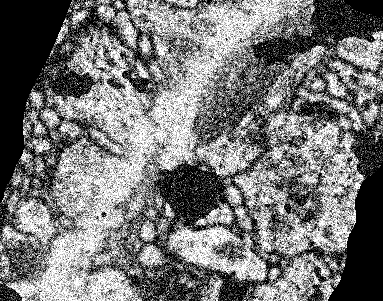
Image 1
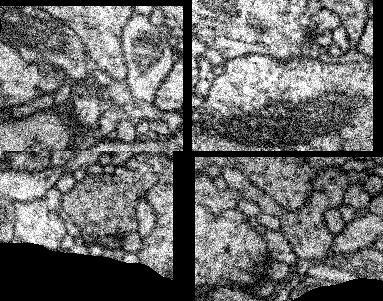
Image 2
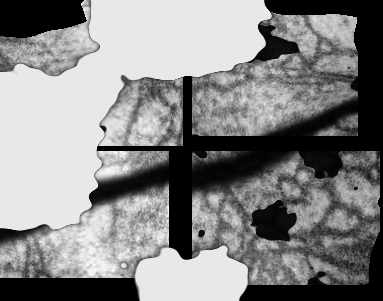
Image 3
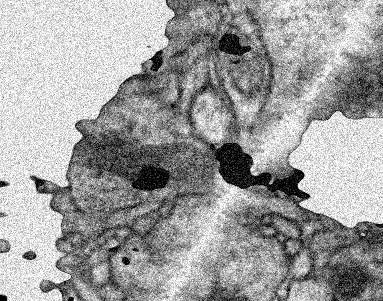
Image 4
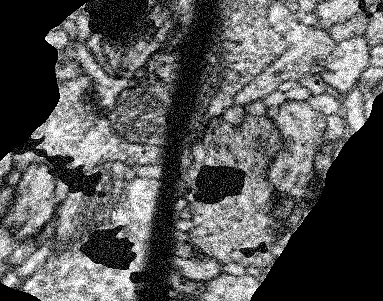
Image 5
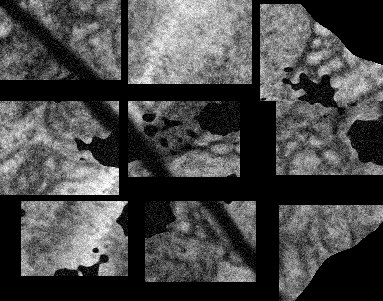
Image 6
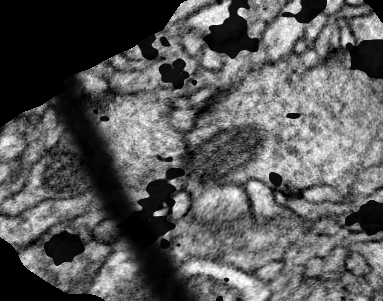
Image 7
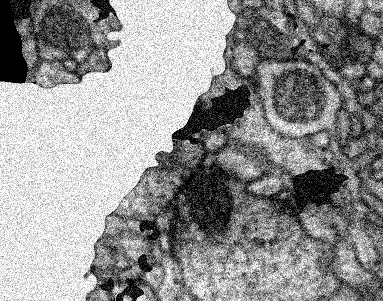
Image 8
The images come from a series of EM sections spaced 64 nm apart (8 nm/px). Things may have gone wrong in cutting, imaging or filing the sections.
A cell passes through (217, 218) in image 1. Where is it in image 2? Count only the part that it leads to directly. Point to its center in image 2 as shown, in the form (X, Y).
(177, 93)

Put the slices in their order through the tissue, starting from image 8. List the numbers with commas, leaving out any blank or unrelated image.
8, 7, 6, 5, 4, 3, 2, 1

